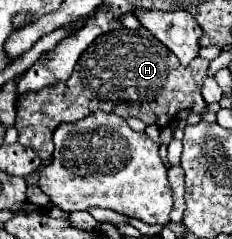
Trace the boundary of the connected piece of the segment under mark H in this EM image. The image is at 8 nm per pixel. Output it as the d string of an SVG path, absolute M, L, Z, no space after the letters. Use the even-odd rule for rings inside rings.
M118 27L114 31L108 31L100 37L94 39L94 43L80 55L74 73L70 75L68 81L58 81L56 85L48 85L36 93L26 93L24 97L18 99L18 109L16 109L16 127L18 127L18 143L32 147L36 153L40 153L40 159L46 161L52 157L54 145L52 145L52 133L62 121L78 121L86 115L92 115L96 111L104 113L116 113L120 117L138 117L146 125L156 125L156 127L166 127L168 123L174 121L174 117L180 111L194 111L200 113L204 111L206 103L202 99L202 83L208 73L208 59L196 57L190 61L190 65L182 65L176 61L174 53L168 53L148 29L138 27L138 29L126 29Z

